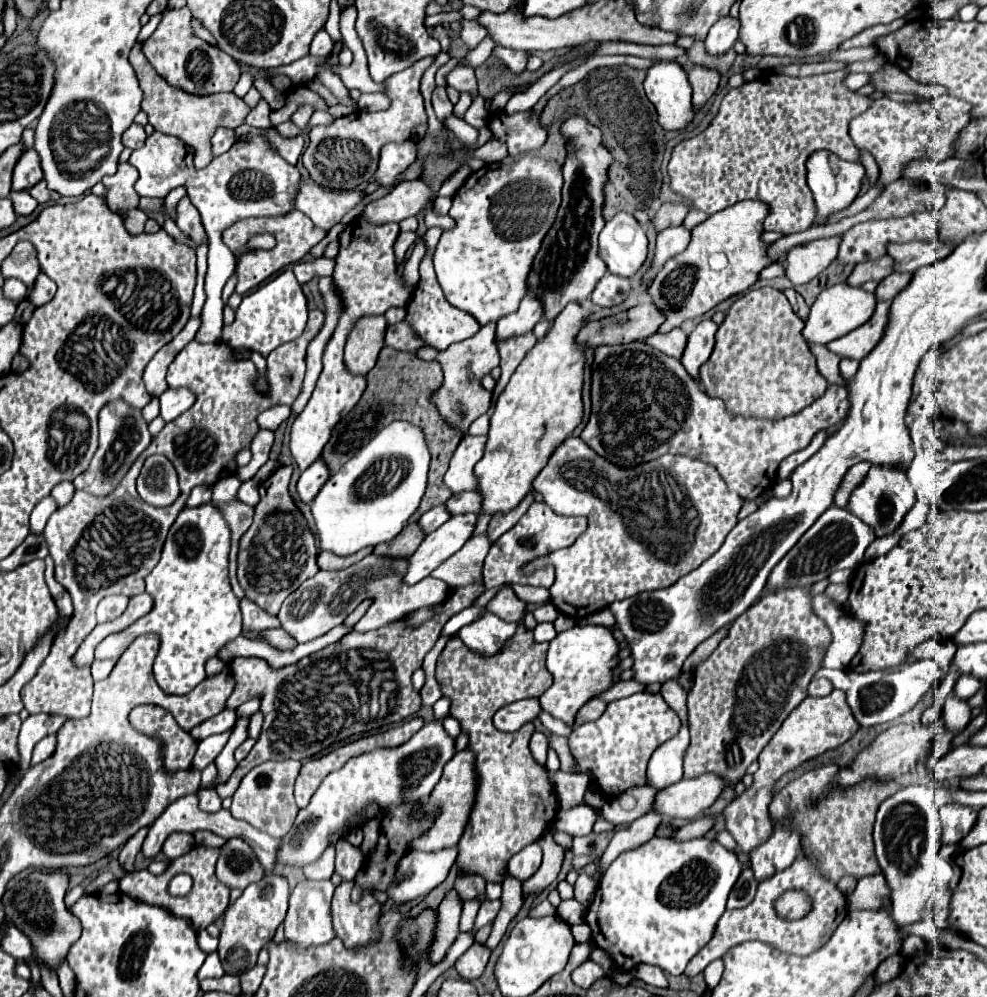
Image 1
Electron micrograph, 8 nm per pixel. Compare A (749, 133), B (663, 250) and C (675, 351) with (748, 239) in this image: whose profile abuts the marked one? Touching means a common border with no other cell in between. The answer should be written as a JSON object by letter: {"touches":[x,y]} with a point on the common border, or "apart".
{"A":{"touches":[747,199]},"B":{"touches":[675,254]},"C":{"touches":[668,331]}}

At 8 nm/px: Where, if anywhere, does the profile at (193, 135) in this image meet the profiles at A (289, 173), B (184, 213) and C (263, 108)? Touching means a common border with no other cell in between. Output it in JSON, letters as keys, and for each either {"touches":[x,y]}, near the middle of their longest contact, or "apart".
{"A":{"touches":[189,145]},"B":"apart","C":{"touches":[246,116]}}

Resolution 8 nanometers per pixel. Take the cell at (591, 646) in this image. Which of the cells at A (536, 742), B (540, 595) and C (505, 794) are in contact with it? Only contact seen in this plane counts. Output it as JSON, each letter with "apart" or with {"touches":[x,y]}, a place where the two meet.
{"A":"apart","B":"apart","C":{"touches":[548,670]}}

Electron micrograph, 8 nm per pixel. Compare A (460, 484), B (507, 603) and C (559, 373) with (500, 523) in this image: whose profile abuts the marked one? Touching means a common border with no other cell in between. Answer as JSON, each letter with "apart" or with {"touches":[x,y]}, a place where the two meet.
{"A":"apart","B":"apart","C":{"touches":[514,507]}}

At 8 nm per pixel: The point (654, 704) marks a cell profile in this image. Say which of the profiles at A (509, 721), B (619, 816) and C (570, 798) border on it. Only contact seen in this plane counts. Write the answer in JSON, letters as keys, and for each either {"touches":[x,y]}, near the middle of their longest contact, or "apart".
{"A":"apart","B":{"touches":[626,790]},"C":{"touches":[583,774]}}

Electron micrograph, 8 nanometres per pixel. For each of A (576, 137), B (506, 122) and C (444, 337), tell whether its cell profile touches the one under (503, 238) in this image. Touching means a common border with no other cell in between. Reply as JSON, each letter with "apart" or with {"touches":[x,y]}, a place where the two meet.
{"A":{"touches":[549,230]},"B":{"touches":[525,153]},"C":{"touches":[448,299]}}

